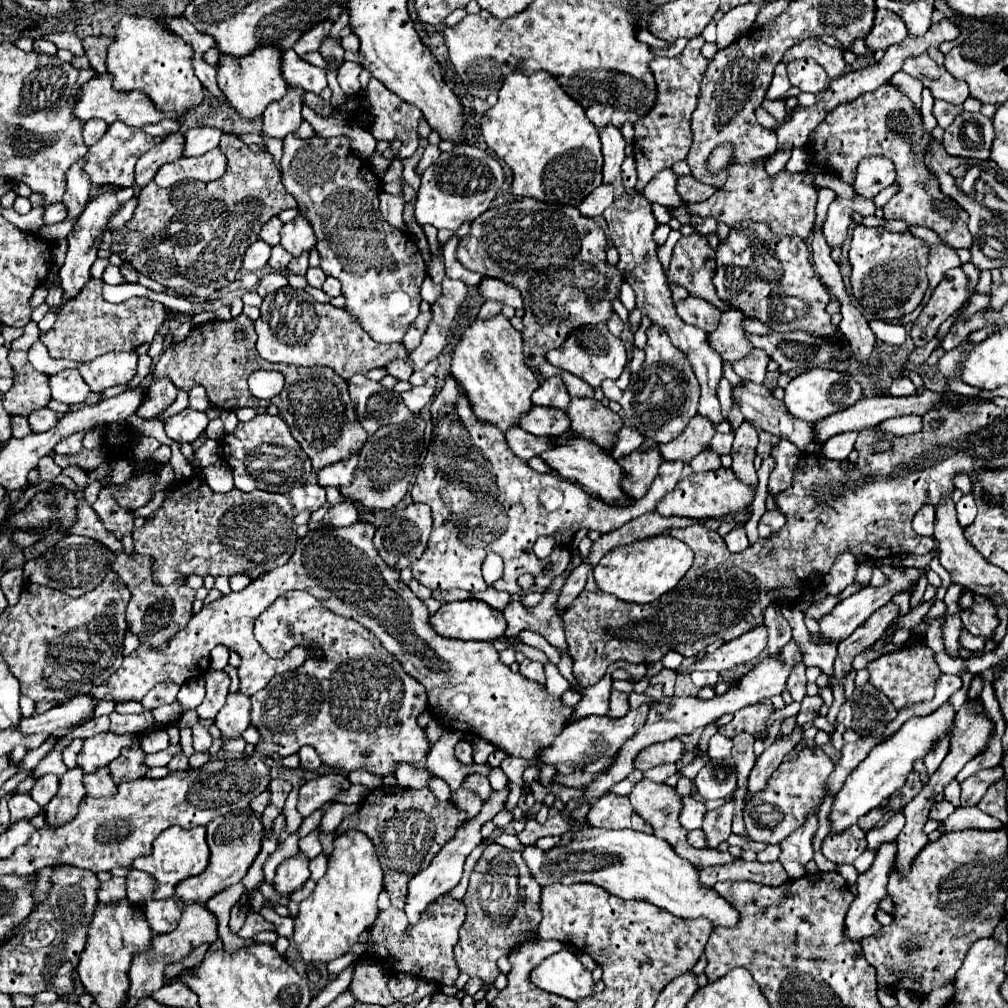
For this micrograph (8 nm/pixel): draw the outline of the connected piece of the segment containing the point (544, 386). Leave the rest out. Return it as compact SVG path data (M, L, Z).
M558 376L544 380L538 386L538 390L532 394L532 404L536 404L536 406L552 406L552 408L566 410L568 402L570 402L568 390L566 390L562 378L558 378Z

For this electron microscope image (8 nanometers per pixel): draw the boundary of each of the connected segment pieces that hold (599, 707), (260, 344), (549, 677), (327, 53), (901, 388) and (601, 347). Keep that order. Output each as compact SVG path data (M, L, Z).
M606 674L600 682L596 682L594 686L588 686L588 688L580 688L576 686L582 694L582 700L578 702L578 706L574 708L574 718L568 720L570 722L576 722L580 718L586 718L590 714L596 714L596 716L606 716L608 710L610 710L610 688L612 688L612 678Z
M290 286L268 294L260 306L262 316L256 320L256 350L272 364L296 364L296 366L328 366L336 370L344 380L354 374L368 374L372 368L382 368L390 360L404 358L408 352L404 344L376 344L360 328L360 322L348 314L346 308L316 302L306 290L294 290Z
M546 662L544 670L546 670L546 692L554 698L560 698L570 688L568 680L560 674L556 664L552 664L552 662Z
M328 38L322 46L324 46L324 48L320 50L320 54L322 54L322 56L326 58L326 62L328 62L328 68L326 68L326 70L332 70L330 60L336 60L336 62L344 60L344 50L342 50L342 46L340 46L340 42L338 42L338 40Z
M894 378L890 386L890 396L912 396L916 392L916 386L910 378Z
M606 324L584 326L584 328L574 330L558 350L550 350L546 354L546 360L550 364L554 364L562 370L568 370L574 376L586 380L590 386L598 388L602 384L602 380L606 380L606 378L618 380L618 376L622 374L622 370L626 366L626 348L620 338L616 338L608 332Z

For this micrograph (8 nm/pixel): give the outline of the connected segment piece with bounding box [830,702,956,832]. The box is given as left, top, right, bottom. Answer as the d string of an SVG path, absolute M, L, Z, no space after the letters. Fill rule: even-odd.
M944 702L936 712L928 714L928 716L916 716L912 720L906 720L894 736L876 744L876 748L872 748L872 752L866 756L866 760L860 762L860 766L848 776L846 784L836 794L832 814L830 814L832 832L842 832L848 826L856 824L856 820L860 816L864 816L872 808L880 806L898 788L902 788L906 784L908 774L914 770L914 762L924 758L926 754L934 752L936 742L940 742L946 736L952 736L954 718L956 718L956 710L952 710L950 702Z

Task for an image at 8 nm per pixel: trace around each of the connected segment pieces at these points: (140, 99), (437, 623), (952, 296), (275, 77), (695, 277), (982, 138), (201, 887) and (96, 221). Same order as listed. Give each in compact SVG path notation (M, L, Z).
M108 74L88 80L78 90L78 98L76 98L76 104L74 104L74 116L82 122L88 122L92 118L102 118L108 124L112 124L116 120L122 120L128 126L136 126L136 128L140 128L144 124L150 124L150 122L158 122L162 118L172 118L172 114L158 112L154 108L152 100L148 100L148 96L144 96L142 92L116 92L112 88L112 76L108 76Z
M434 598L424 602L432 612L440 608L434 616L430 616L432 628L440 636L458 638L458 640L498 640L504 638L506 620L504 614L482 600L462 600L462 602L448 602L442 604Z
M952 268L946 272L928 304L924 306L922 314L912 324L910 336L916 346L928 344L928 340L936 336L938 326L972 298L972 294L968 292L968 282L970 280L962 268Z
M258 48L250 56L244 58L230 58L230 56L220 56L220 68L218 68L218 88L226 96L230 108L236 110L240 118L254 120L260 118L264 108L268 104L280 100L286 92L286 82L280 72L280 56L282 52L278 48Z
M694 232L690 236L682 236L676 242L666 276L674 284L686 288L690 296L708 300L722 312L734 310L716 296L716 288L712 288L714 272L716 272L716 252L710 248L706 236Z
M962 112L956 116L956 120L946 128L942 146L952 156L964 156L964 158L978 158L986 160L990 156L990 146L994 140L994 128L992 120L984 118L984 124L980 124L972 112Z
M252 808L234 812L234 814L230 812L228 816L218 816L216 820L212 820L208 824L208 834L206 834L206 840L210 846L210 864L202 874L192 876L182 884L178 884L176 898L184 898L184 902L196 902L196 900L206 902L208 898L222 892L224 888L238 884L246 876L252 862L256 860L262 848L262 836L264 836L262 820L254 814Z
M118 188L118 190L112 190L112 192L100 194L100 196L92 198L92 200L86 204L84 214L82 214L80 220L74 224L74 230L72 230L70 236L68 236L68 254L66 254L64 266L60 268L64 298L74 298L74 296L80 292L80 288L90 280L90 266L94 264L96 254L98 254L98 248L100 248L100 244L102 244L102 232L108 230L110 218L112 218L112 216L118 212L118 208L120 208L124 202L128 202L132 196L134 196L134 190L132 190L132 188Z

